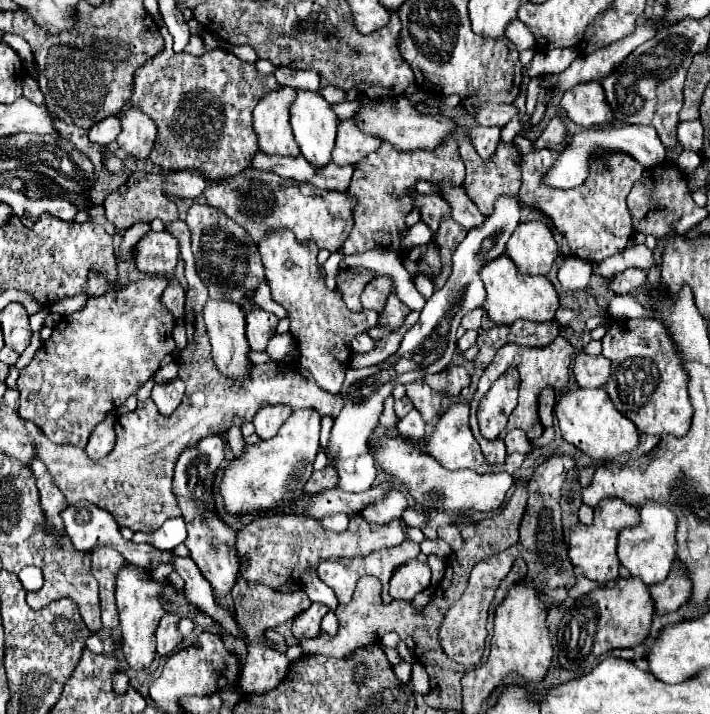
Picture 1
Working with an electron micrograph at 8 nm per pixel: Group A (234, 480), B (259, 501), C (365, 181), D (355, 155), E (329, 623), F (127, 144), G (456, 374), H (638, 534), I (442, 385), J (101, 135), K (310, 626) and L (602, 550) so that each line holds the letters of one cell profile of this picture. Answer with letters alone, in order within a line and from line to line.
A B
C
D
E
F
G I
H
J
K
L

